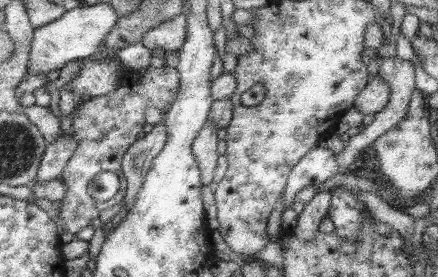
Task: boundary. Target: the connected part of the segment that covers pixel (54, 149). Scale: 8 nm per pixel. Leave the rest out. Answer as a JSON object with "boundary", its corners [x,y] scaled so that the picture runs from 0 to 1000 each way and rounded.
{"boundary":[[[132,487],[132,502],[123,516],[114,516],[105,552],[96,560],[96,596],[87,603],[87,646],[78,646],[78,653],[105,661],[105,653],[132,646],[137,625],[146,617],[151,588],[155,588],[155,574],[164,567],[174,523],[178,516],[164,495]]]}

